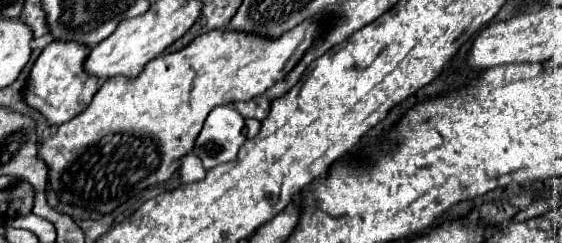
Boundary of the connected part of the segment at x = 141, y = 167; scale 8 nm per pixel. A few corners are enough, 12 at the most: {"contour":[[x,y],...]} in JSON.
{"contour":[[212,29],[40,145],[64,203],[106,215],[168,181],[208,113],[320,37]]}

